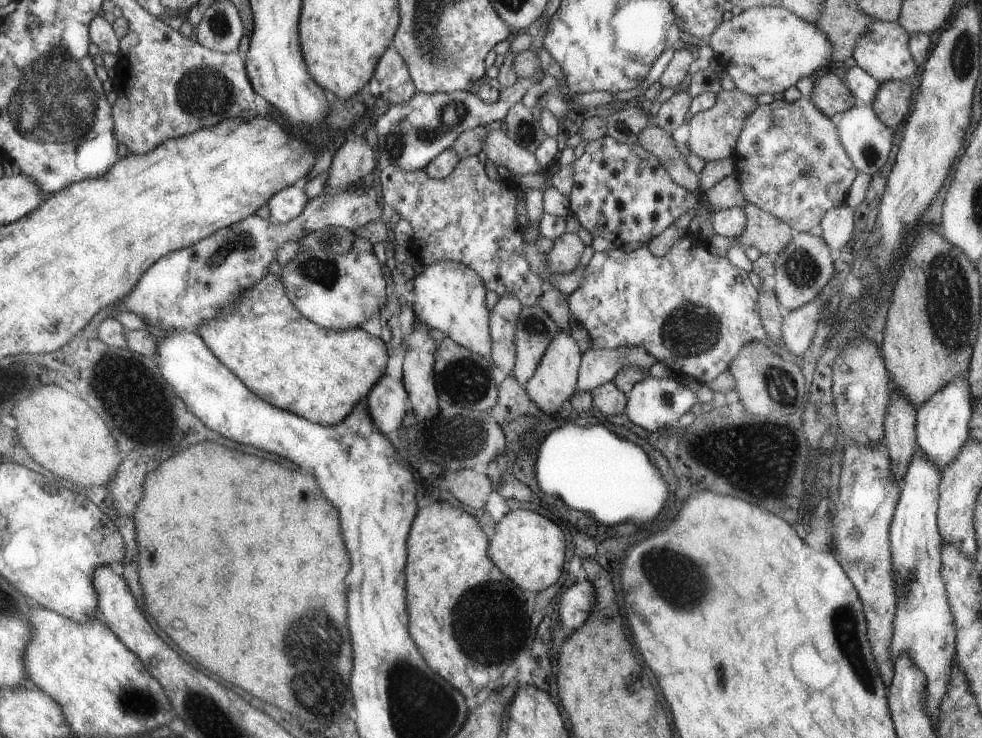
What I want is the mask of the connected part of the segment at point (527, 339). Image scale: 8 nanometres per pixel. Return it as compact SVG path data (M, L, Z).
M537 303L520 310L515 322L515 356L511 374L523 387L540 366L548 344L559 329Z

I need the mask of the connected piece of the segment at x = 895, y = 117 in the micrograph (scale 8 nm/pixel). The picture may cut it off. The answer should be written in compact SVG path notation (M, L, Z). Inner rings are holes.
M884 80L879 83L873 102L873 112L885 125L895 130L904 121L911 104L911 86L905 81Z

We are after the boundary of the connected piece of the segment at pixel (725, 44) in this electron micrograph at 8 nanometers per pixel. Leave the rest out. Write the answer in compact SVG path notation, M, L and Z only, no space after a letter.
M759 6L745 9L729 20L721 21L706 41L721 69L729 74L735 88L751 96L783 93L790 86L795 86L797 80L806 80L826 71L827 64L832 60L832 45L825 32L783 7Z

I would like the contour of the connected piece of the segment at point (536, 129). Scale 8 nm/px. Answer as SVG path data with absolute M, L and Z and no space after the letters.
M521 101L507 109L502 122L507 138L527 152L533 153L546 137L539 121L531 116L531 112Z

